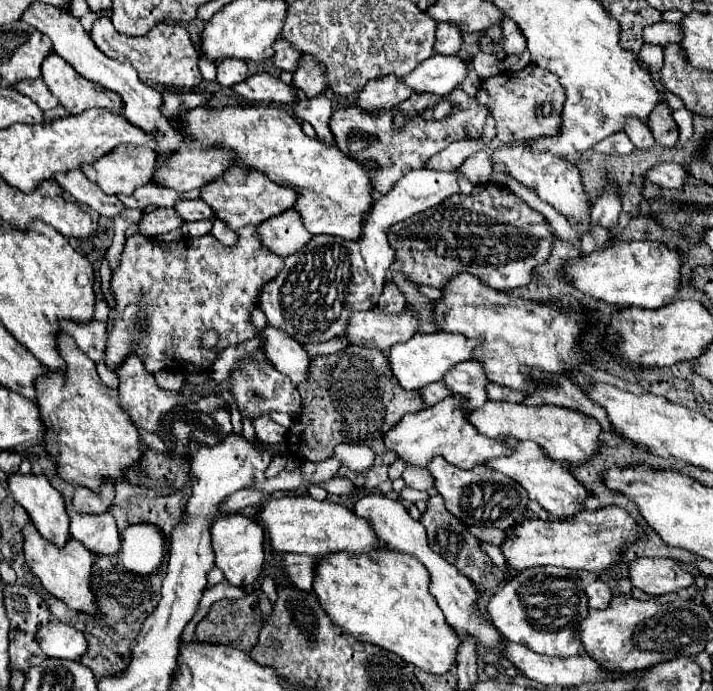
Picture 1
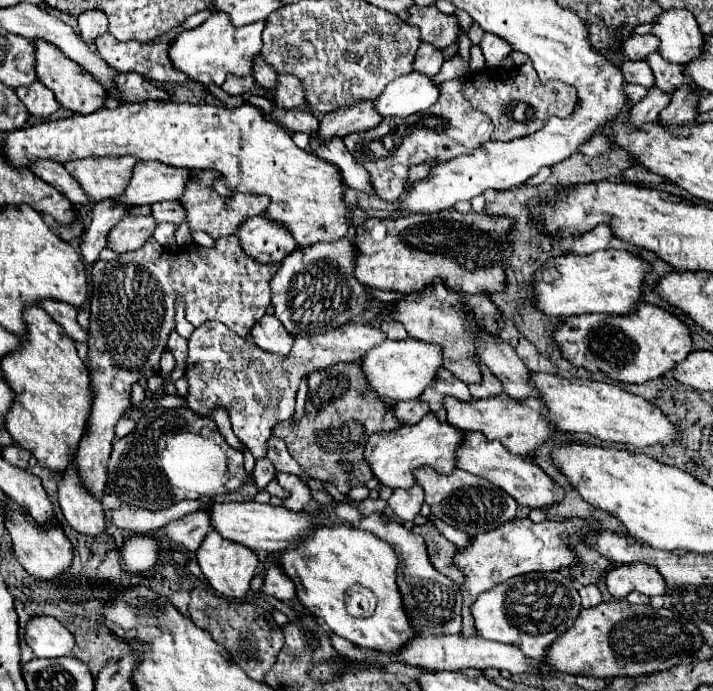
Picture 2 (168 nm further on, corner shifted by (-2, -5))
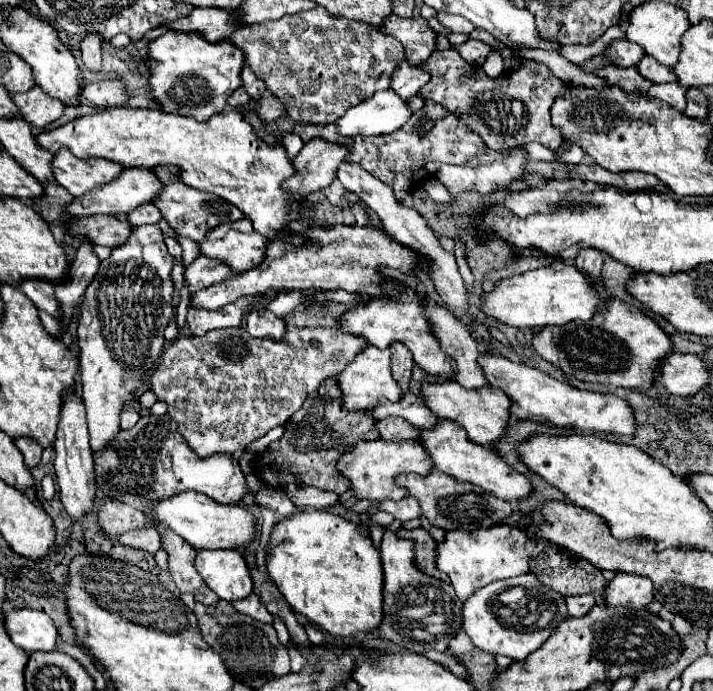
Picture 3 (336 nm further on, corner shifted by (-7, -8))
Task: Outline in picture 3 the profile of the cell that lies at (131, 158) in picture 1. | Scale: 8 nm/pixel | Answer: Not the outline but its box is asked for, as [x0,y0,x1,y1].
[53,151,123,197]

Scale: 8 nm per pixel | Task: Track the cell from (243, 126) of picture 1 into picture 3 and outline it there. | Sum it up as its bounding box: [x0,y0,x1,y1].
[35,105,307,245]

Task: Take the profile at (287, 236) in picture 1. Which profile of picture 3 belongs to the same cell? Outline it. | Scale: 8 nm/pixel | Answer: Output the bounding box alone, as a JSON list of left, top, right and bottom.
[199,219,267,271]

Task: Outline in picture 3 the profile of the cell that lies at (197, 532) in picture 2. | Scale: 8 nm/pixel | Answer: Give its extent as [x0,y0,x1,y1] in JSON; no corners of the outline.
[119,527,161,553]

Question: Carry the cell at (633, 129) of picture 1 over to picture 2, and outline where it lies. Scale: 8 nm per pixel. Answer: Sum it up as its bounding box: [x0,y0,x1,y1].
[630,86,670,126]

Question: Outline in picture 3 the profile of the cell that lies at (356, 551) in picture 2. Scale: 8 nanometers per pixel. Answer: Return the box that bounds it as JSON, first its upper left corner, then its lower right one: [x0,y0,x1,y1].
[267,509,383,637]

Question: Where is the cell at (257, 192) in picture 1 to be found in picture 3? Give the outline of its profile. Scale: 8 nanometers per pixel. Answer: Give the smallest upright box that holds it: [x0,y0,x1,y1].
[153,167,243,243]

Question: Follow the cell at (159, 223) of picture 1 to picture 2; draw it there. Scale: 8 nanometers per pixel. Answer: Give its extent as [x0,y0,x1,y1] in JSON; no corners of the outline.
[106,216,156,252]

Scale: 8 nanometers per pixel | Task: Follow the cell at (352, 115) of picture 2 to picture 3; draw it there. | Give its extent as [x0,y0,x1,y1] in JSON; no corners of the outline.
[283,137,351,195]

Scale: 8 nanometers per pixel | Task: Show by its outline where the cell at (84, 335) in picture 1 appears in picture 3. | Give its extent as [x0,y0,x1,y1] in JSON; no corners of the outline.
[21,281,63,317]

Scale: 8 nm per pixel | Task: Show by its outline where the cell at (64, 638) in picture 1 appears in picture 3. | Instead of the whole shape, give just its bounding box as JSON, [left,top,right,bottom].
[5,609,59,653]

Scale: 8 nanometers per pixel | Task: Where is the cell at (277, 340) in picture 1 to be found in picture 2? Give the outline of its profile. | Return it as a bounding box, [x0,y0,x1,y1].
[250,314,292,354]

